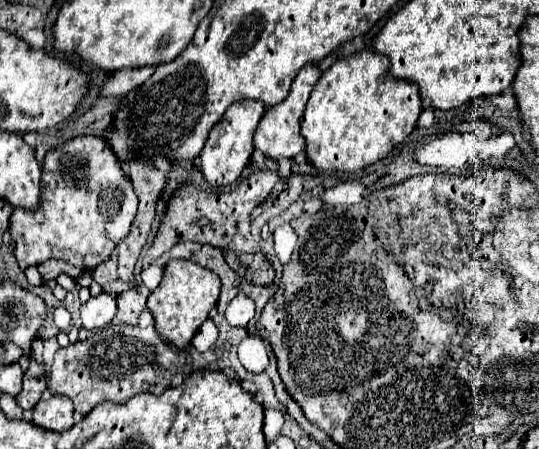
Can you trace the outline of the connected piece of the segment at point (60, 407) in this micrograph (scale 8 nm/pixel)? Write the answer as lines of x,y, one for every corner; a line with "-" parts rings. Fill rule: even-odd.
59,395
41,399
33,411
33,423
49,431
67,431
73,427
73,407

